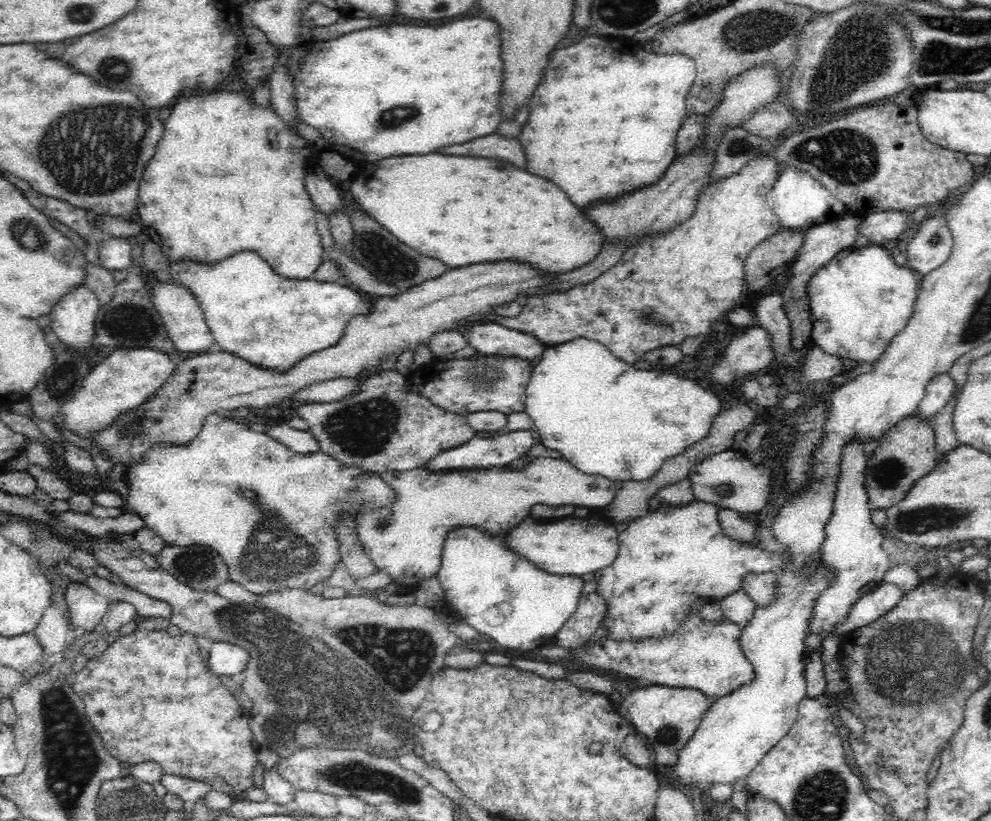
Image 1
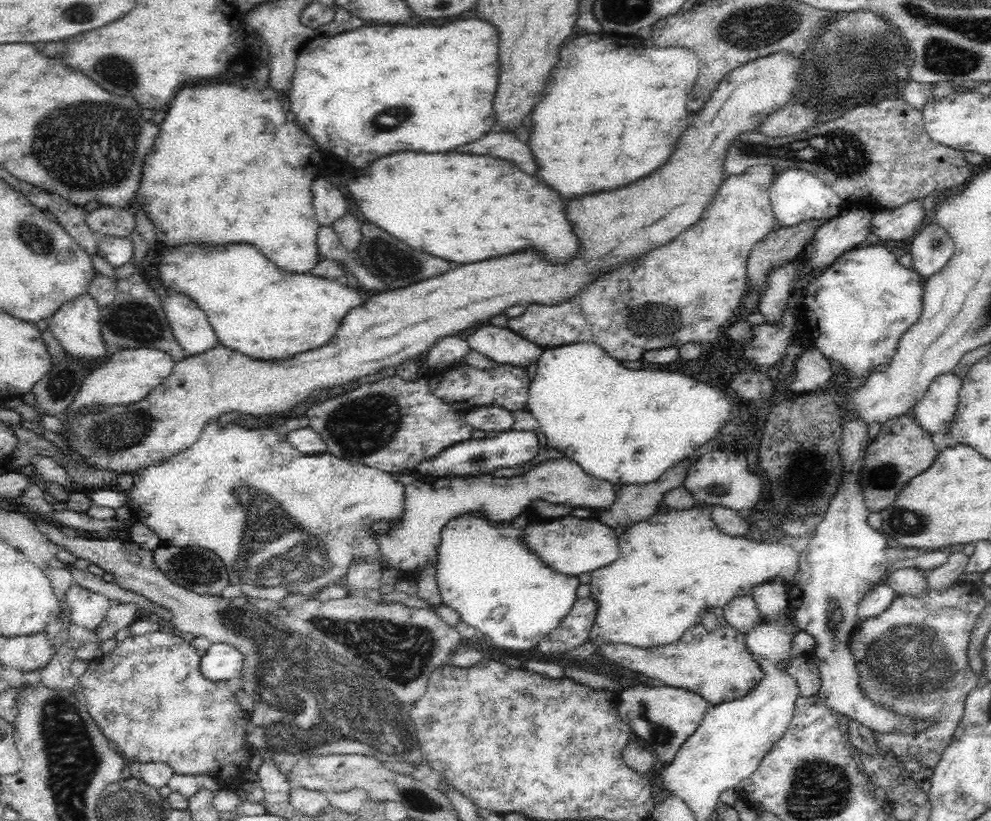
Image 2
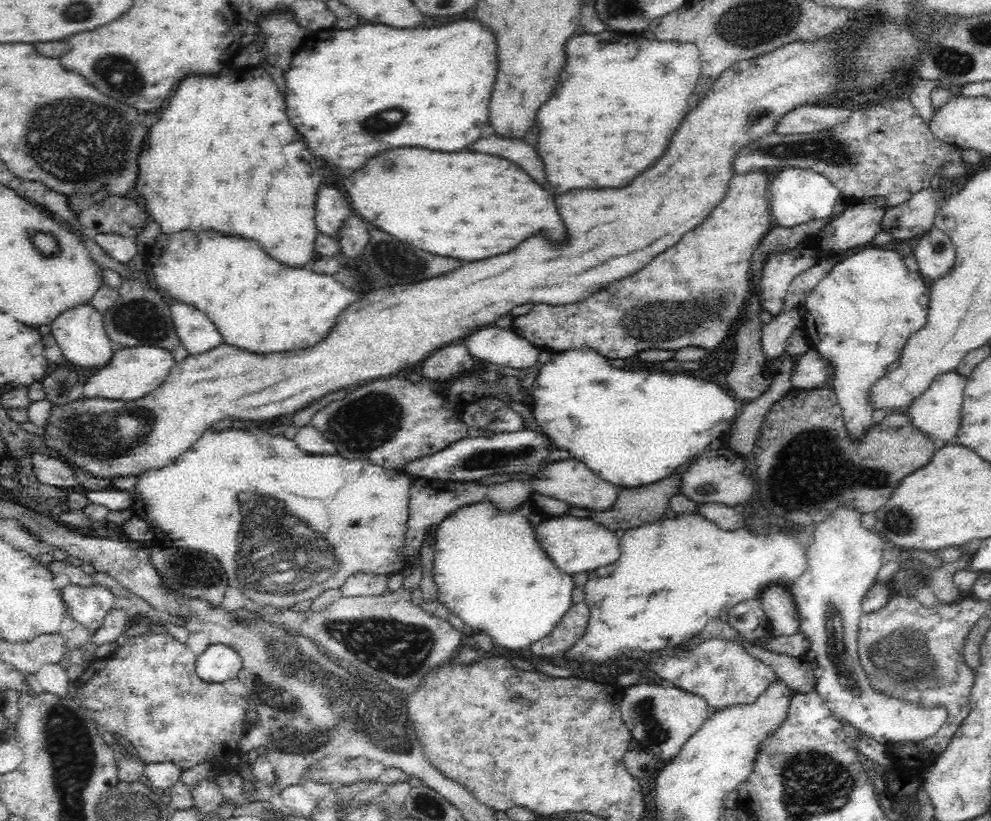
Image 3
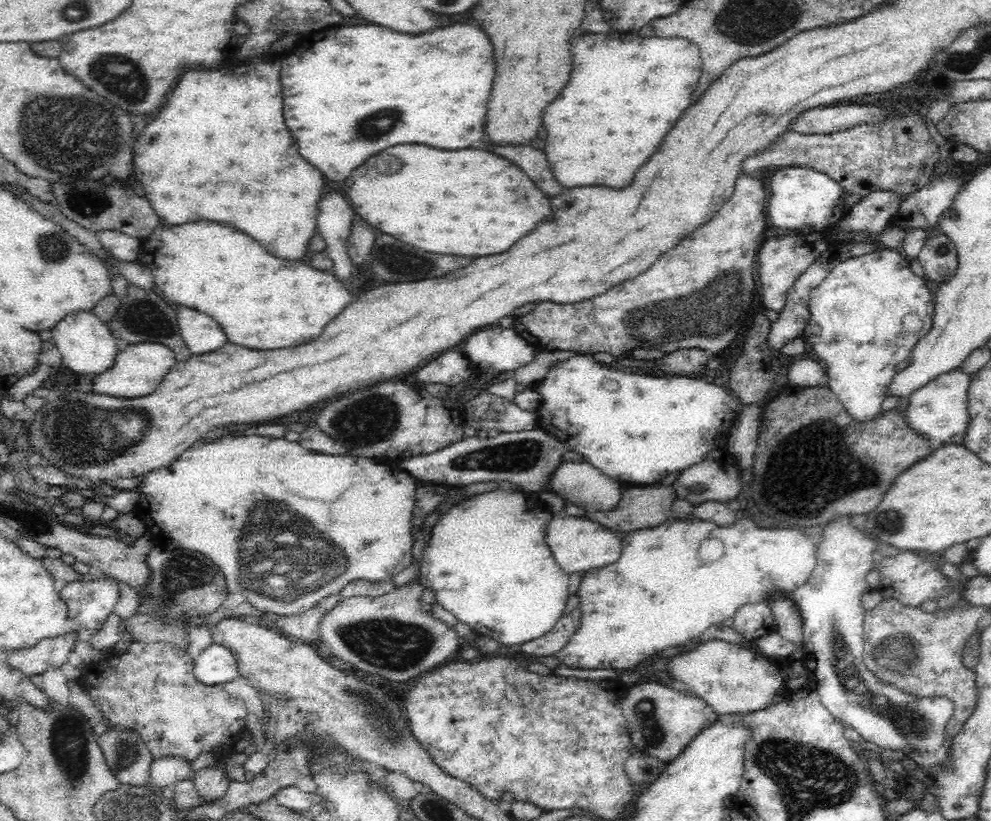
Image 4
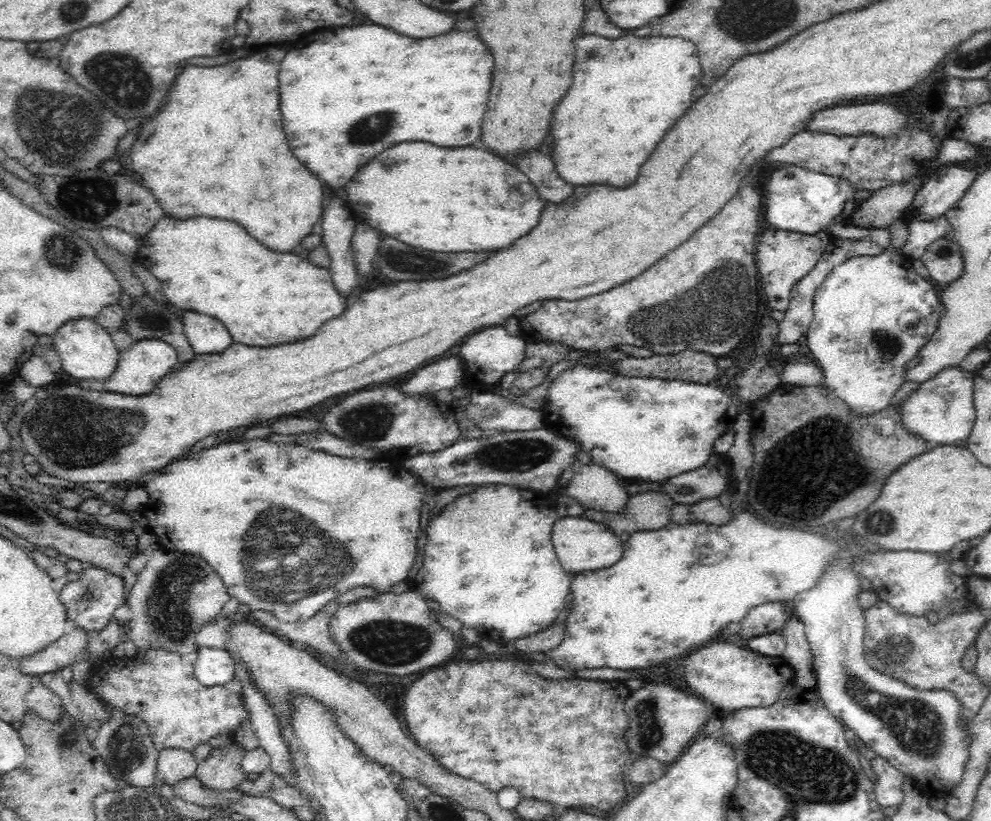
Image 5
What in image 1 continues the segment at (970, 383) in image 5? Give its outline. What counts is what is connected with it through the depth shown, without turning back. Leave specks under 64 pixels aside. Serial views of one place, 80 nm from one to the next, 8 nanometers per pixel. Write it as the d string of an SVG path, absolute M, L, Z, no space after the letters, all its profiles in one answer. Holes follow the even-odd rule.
M949 373L938 374L925 388L923 399L917 406L916 416L931 426L931 420L947 405L957 388Z

